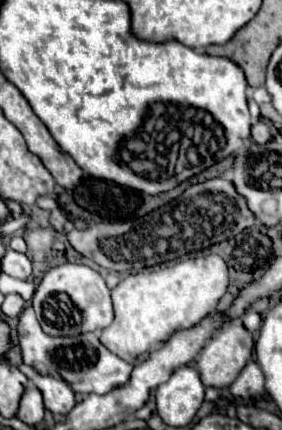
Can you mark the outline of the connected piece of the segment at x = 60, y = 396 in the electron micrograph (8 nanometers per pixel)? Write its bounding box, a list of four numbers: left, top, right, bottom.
[17,364,76,414]

